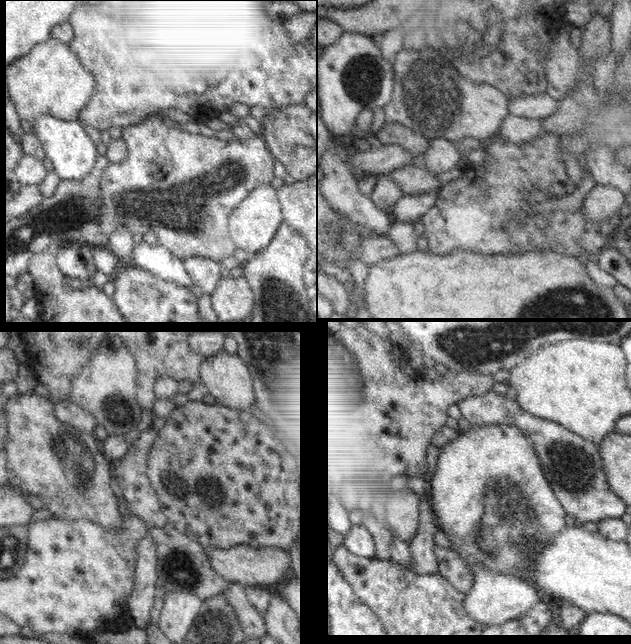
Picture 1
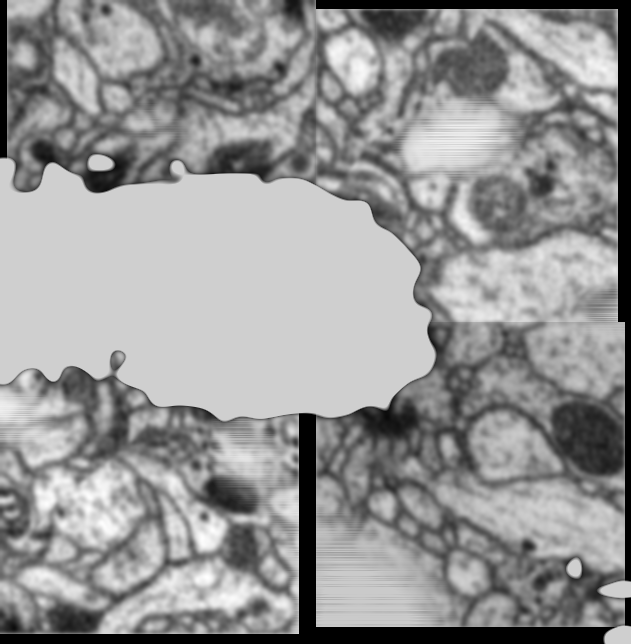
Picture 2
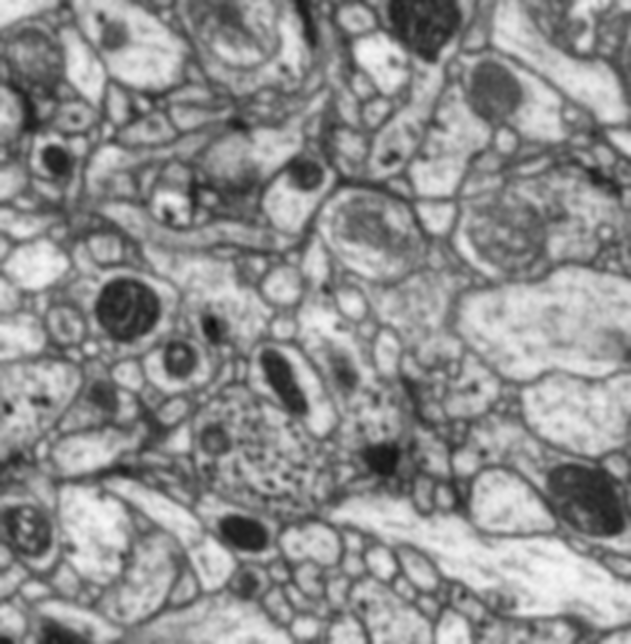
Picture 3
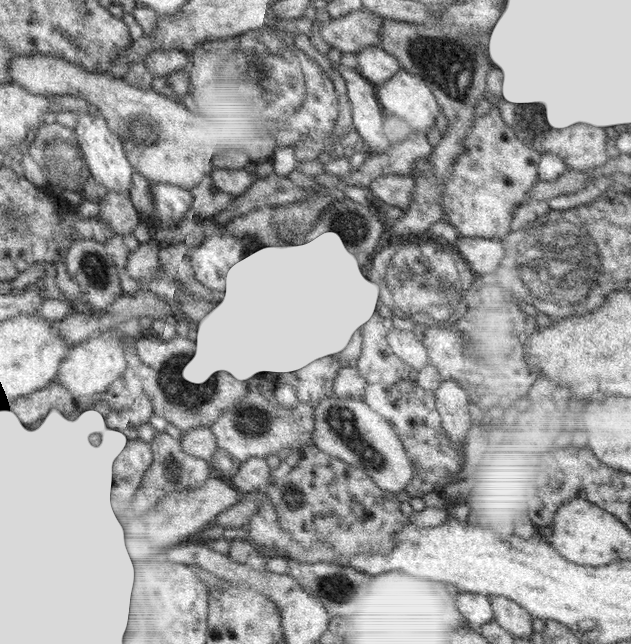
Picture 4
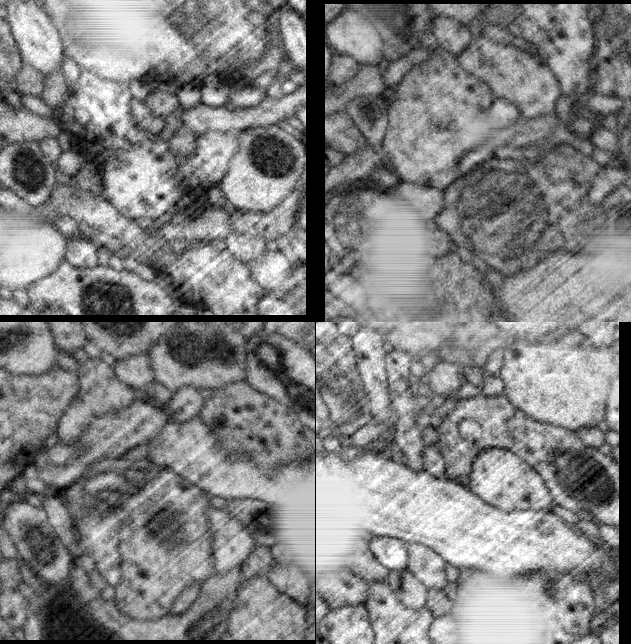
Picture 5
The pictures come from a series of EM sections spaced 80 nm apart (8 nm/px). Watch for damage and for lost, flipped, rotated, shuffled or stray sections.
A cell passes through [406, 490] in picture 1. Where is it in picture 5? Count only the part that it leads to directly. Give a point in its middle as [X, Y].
[432, 570]

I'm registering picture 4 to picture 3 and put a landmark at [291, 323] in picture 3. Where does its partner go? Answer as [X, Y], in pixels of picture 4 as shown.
[351, 377]

